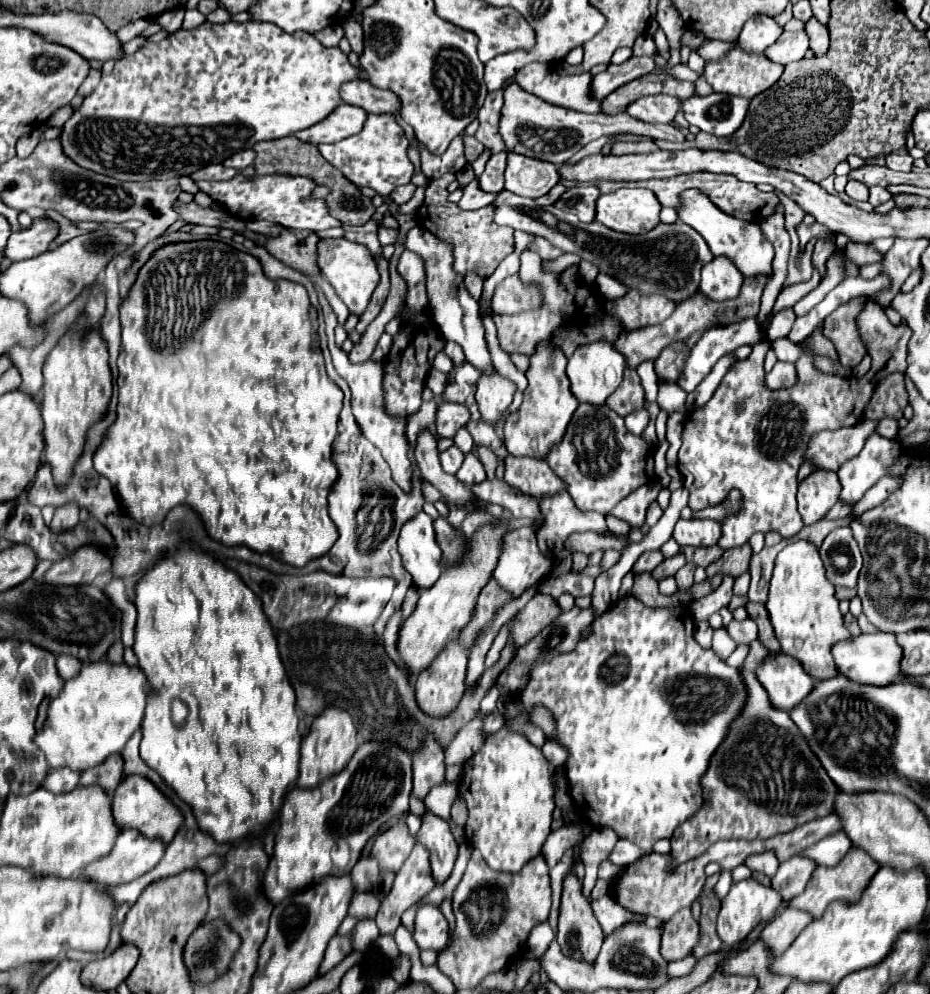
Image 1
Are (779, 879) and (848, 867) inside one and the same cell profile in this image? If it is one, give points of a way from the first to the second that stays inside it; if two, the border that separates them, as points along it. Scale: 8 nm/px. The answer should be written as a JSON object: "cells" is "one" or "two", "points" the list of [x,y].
{"cells":"two","points":[[789,902],[803,893],[818,866]]}

